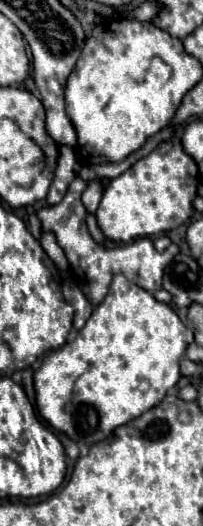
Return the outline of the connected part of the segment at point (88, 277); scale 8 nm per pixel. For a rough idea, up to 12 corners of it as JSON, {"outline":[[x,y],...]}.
{"outline":[[74,178],[42,228],[56,234],[82,292],[98,306],[118,272],[150,294],[162,290],[164,252],[139,237],[109,249],[92,240]]}

